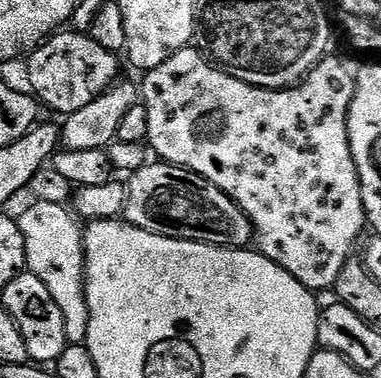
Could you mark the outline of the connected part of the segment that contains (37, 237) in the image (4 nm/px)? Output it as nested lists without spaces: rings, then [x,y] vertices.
[[[32,201],[18,215],[18,222],[26,241],[27,270],[38,277],[38,281],[42,281],[46,289],[50,289],[50,297],[54,297],[58,309],[62,309],[68,342],[87,344],[90,309],[84,284],[84,231],[79,227],[81,224],[77,216],[65,204]]]

